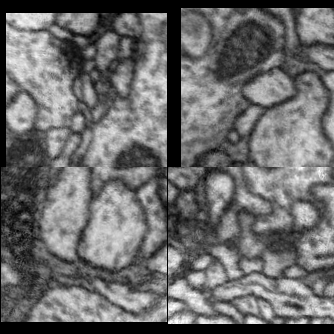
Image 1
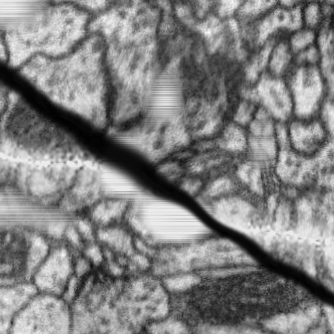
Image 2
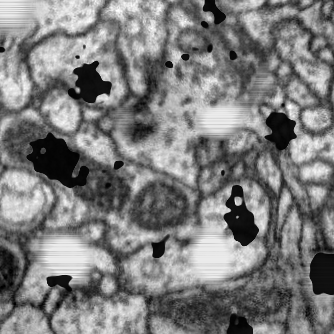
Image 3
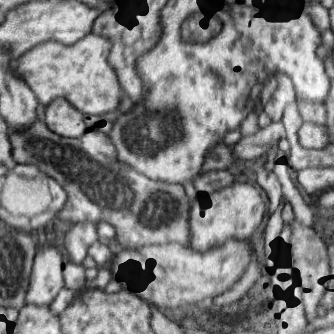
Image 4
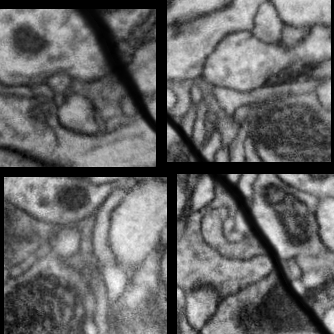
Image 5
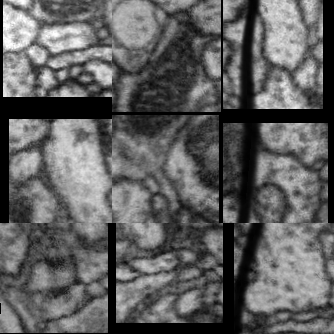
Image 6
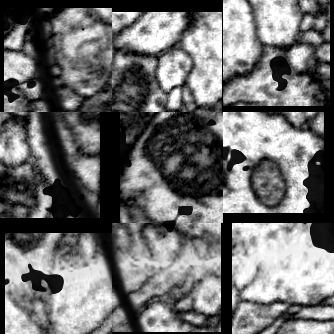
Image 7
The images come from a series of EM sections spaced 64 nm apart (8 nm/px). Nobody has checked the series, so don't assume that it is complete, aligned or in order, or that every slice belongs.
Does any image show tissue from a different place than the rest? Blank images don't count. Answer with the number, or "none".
5

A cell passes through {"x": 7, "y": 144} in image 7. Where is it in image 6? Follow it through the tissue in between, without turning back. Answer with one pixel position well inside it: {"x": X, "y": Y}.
{"x": 28, "y": 165}

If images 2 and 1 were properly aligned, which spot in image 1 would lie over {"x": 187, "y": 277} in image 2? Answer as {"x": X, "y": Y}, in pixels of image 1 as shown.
{"x": 58, "y": 154}

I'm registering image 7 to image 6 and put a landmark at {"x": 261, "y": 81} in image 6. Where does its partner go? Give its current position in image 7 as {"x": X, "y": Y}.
{"x": 257, "y": 69}

